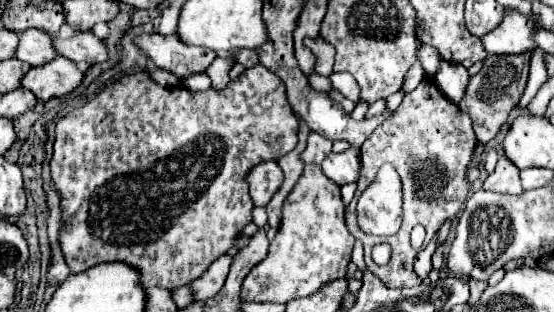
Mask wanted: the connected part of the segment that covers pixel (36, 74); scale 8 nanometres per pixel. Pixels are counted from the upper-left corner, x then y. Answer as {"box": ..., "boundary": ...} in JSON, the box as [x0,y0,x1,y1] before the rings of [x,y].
{"box":[22,56,84,100],"boundary":[[[56,56],[56,60],[44,66],[30,68],[30,72],[22,80],[22,86],[32,90],[38,100],[50,100],[70,94],[80,86],[82,80],[84,72],[80,72],[72,60]]]}

